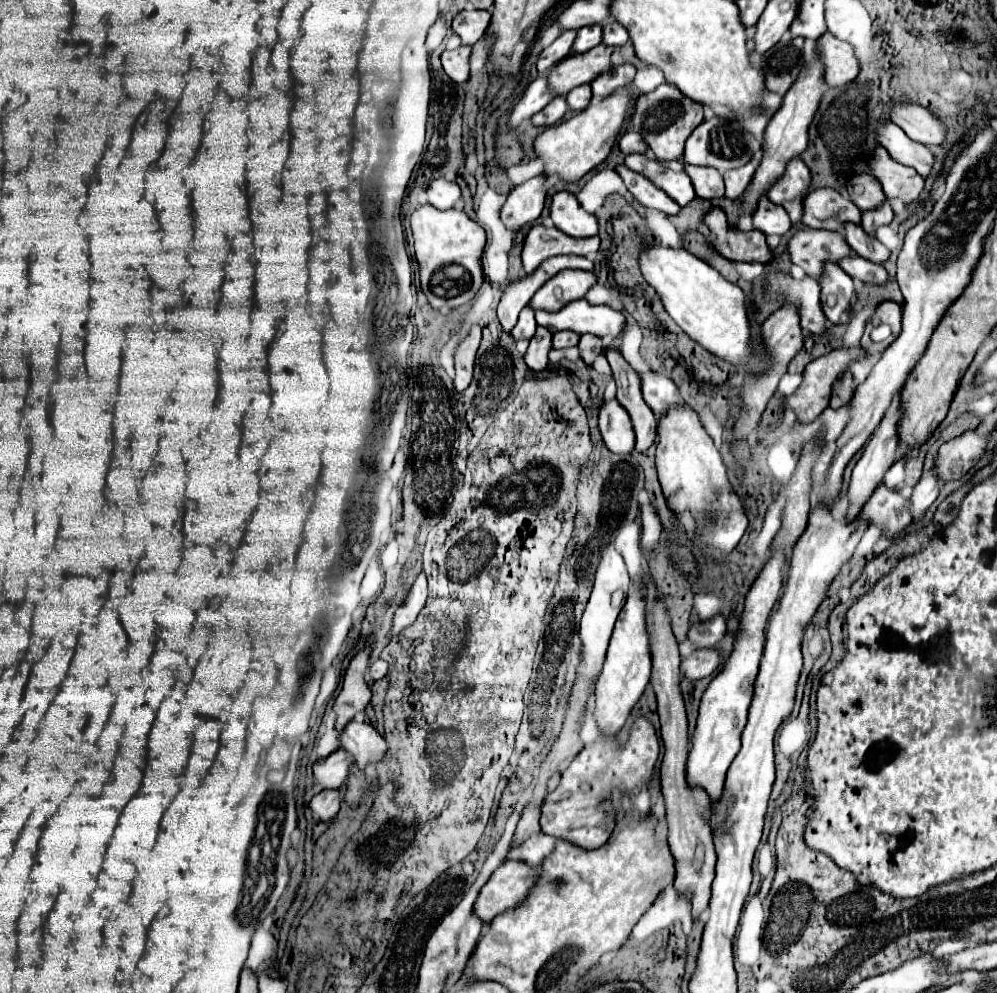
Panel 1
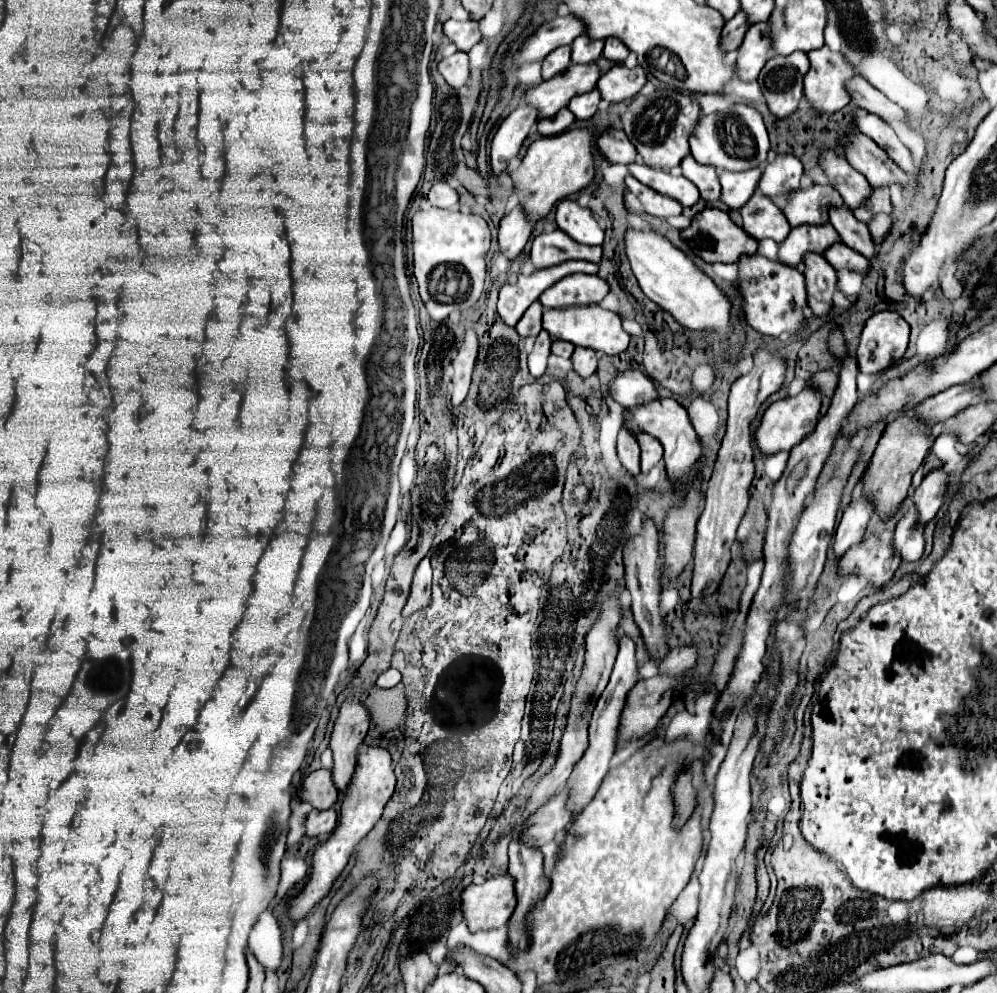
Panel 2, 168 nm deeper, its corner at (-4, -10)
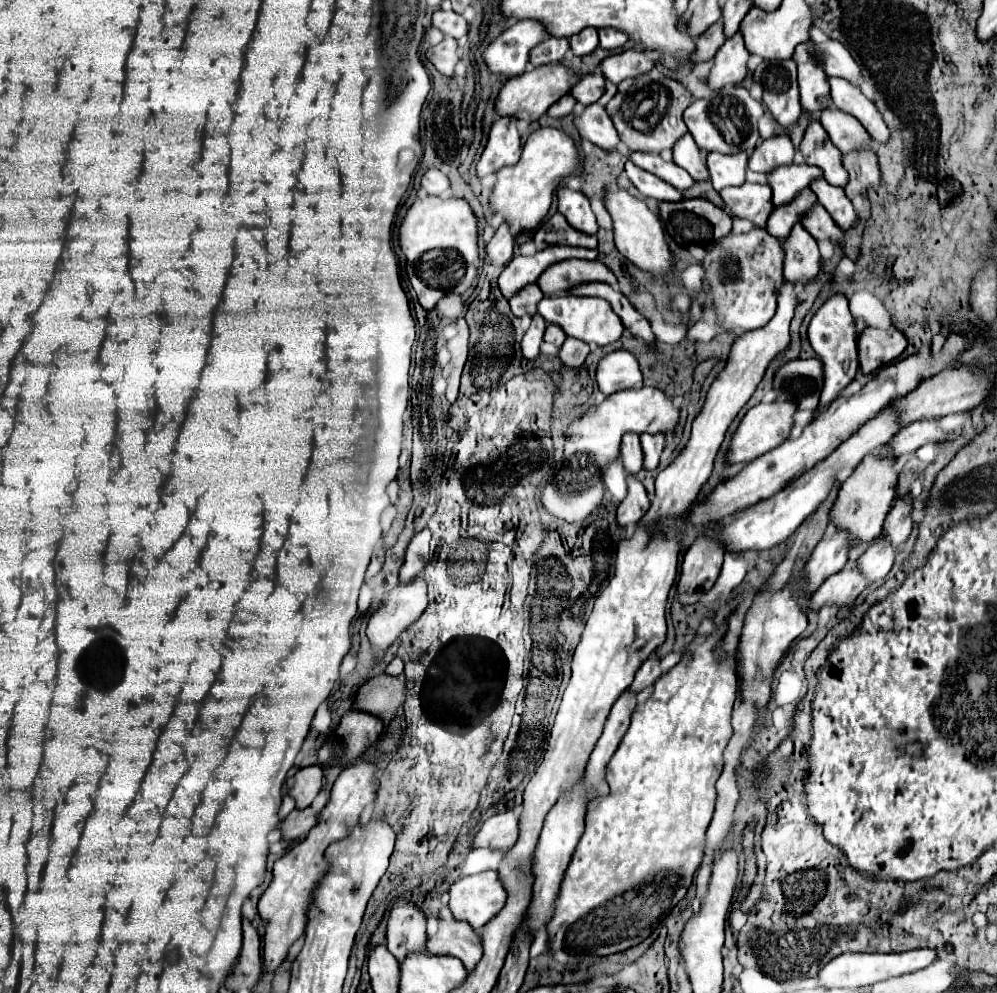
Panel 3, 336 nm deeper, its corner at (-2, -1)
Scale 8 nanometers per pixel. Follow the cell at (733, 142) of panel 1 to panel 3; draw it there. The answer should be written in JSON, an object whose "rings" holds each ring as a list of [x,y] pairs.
{"rings":[[[727,85],[713,93],[711,99],[699,99],[693,101],[685,113],[683,121],[693,135],[699,149],[711,153],[723,153],[723,155],[735,155],[735,151],[753,151],[759,141],[759,129],[757,123],[763,115],[763,107],[759,101],[751,97],[751,93],[741,85]]]}

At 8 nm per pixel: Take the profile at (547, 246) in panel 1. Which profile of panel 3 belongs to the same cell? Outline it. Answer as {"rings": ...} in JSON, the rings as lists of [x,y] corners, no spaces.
{"rings":[[[555,213],[549,221],[545,221],[537,231],[535,231],[535,247],[537,251],[543,251],[549,245],[573,245],[573,247],[587,247],[595,249],[597,247],[597,237],[595,235],[585,235],[573,229],[567,219],[561,213]]]}

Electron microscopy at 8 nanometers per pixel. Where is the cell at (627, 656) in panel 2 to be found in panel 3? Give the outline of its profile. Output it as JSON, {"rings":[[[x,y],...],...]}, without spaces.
{"rings":[[[581,775],[577,779],[577,783],[571,787],[569,793],[565,793],[555,805],[553,809],[547,813],[545,823],[543,823],[543,831],[537,843],[537,849],[533,853],[533,903],[531,903],[531,915],[529,915],[529,931],[531,935],[549,921],[551,917],[551,909],[553,909],[553,901],[559,893],[559,883],[563,879],[563,873],[569,865],[569,859],[585,831],[585,807],[587,807],[587,793],[589,787],[585,785],[585,775]]]}

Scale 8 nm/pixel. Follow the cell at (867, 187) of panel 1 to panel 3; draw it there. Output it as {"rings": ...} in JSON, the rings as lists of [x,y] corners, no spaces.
{"rings":[[[811,121],[799,149],[809,165],[823,169],[827,183],[845,187],[845,183],[849,181],[849,173],[843,167],[843,153],[831,143],[827,131],[819,121]]]}

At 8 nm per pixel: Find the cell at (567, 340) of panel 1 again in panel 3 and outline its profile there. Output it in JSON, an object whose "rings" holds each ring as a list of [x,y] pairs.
{"rings":[[[547,325],[547,329],[545,329],[545,337],[543,337],[543,339],[549,341],[549,343],[555,343],[557,347],[561,347],[563,341],[567,339],[567,335],[563,333],[561,327],[557,327],[557,325]]]}

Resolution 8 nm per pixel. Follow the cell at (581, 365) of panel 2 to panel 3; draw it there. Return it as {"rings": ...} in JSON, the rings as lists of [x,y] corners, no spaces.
{"rings":[[[567,337],[563,347],[561,347],[561,361],[567,365],[567,367],[581,367],[585,363],[589,355],[589,345],[579,341],[579,339],[573,339],[573,337]]]}

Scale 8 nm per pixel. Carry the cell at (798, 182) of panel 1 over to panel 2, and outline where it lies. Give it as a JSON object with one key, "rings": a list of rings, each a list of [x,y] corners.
{"rings":[[[777,154],[773,162],[767,164],[763,170],[763,176],[759,180],[759,190],[773,198],[779,192],[789,194],[791,190],[797,190],[799,178],[803,174],[803,166],[797,156],[793,154]]]}

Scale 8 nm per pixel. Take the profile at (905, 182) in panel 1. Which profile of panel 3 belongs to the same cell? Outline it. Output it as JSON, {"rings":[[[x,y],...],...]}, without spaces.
{"rings":[[[823,109],[819,121],[829,133],[833,145],[845,155],[859,149],[877,149],[871,135],[867,135],[867,129],[863,129],[853,115],[847,115],[839,109]]]}

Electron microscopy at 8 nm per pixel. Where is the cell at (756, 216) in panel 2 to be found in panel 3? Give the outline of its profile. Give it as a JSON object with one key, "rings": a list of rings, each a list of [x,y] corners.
{"rings":[[[743,183],[739,187],[727,187],[721,191],[721,197],[731,211],[741,217],[749,219],[757,227],[767,227],[767,219],[775,205],[771,203],[771,187],[769,185],[753,185]]]}

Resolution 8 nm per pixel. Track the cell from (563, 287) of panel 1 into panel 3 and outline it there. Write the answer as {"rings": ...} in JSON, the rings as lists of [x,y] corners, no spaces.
{"rings":[[[567,259],[551,265],[551,269],[543,271],[537,279],[539,289],[545,295],[565,293],[583,283],[607,283],[615,285],[615,275],[601,263],[601,261],[583,261],[583,259]]]}

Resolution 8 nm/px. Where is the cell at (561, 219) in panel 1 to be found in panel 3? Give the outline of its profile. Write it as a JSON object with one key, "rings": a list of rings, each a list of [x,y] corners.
{"rings":[[[561,187],[557,191],[557,205],[559,205],[559,213],[565,215],[565,219],[569,221],[571,227],[575,227],[577,231],[587,233],[587,235],[597,233],[599,227],[595,221],[595,213],[589,205],[589,199],[581,191]]]}

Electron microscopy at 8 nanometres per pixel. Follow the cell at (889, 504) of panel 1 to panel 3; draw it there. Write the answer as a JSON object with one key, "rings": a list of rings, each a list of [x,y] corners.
{"rings":[[[849,563],[843,571],[831,575],[815,591],[811,607],[819,609],[827,603],[853,603],[865,587],[869,587],[869,583],[863,579],[863,575],[859,575],[859,567],[855,567],[855,563]]]}

